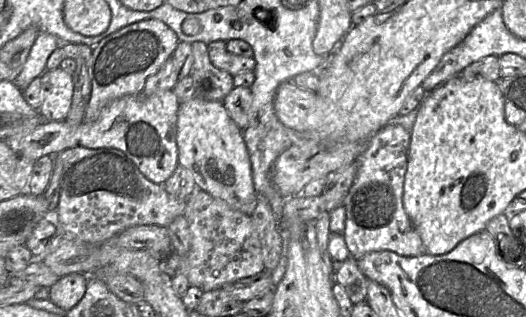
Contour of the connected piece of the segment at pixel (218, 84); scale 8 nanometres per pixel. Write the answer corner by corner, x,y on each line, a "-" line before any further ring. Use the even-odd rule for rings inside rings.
195,41
191,43
191,48
193,64
190,75
194,80
195,97
205,101
222,102
235,87
233,76
211,63
207,44

